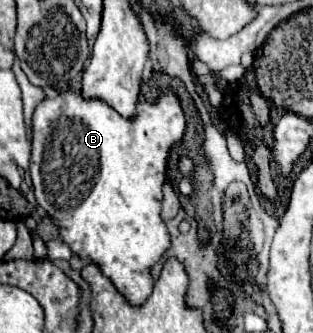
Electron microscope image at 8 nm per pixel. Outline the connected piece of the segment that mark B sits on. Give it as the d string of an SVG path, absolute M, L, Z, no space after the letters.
M63 91L55 99L43 99L33 115L31 179L37 203L59 227L59 241L67 243L79 259L93 263L117 287L125 301L141 307L153 291L151 267L171 247L171 237L161 219L161 187L169 149L183 139L185 117L175 93L163 93L155 105L141 101L133 121L111 111L107 103L79 99L79 91Z

